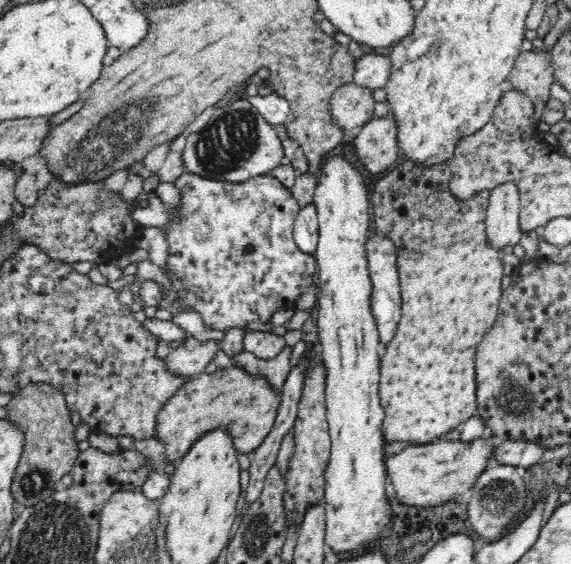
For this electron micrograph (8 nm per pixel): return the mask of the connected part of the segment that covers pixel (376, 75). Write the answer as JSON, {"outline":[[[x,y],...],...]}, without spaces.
{"outline":[[[367,50],[359,60],[356,60],[352,82],[370,89],[384,88],[391,78],[391,58],[377,56]]]}

